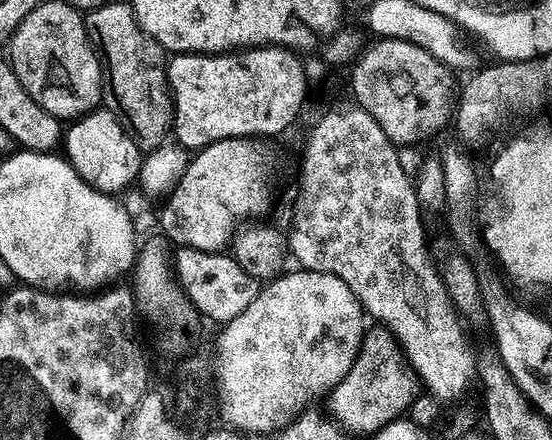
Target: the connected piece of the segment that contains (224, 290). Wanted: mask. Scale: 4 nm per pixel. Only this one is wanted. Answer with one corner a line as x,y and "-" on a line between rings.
189,246
179,247
174,254
174,273
178,285
192,301
197,315
209,318
217,324
228,323
241,315
254,298
258,296
262,284
231,253
218,250
199,250

